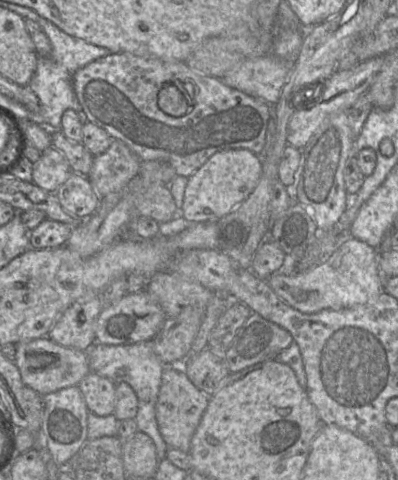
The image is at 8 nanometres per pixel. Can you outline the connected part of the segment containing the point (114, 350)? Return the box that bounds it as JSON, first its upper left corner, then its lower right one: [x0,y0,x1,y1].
[87,341,168,463]

